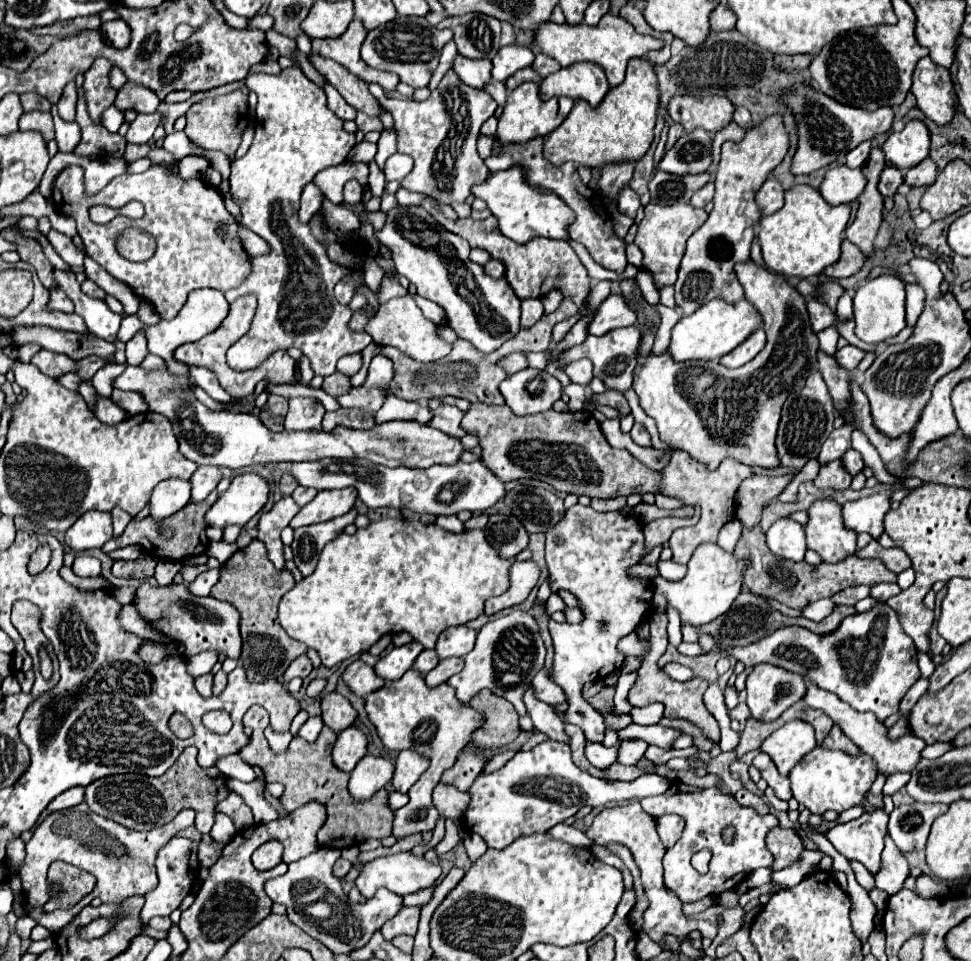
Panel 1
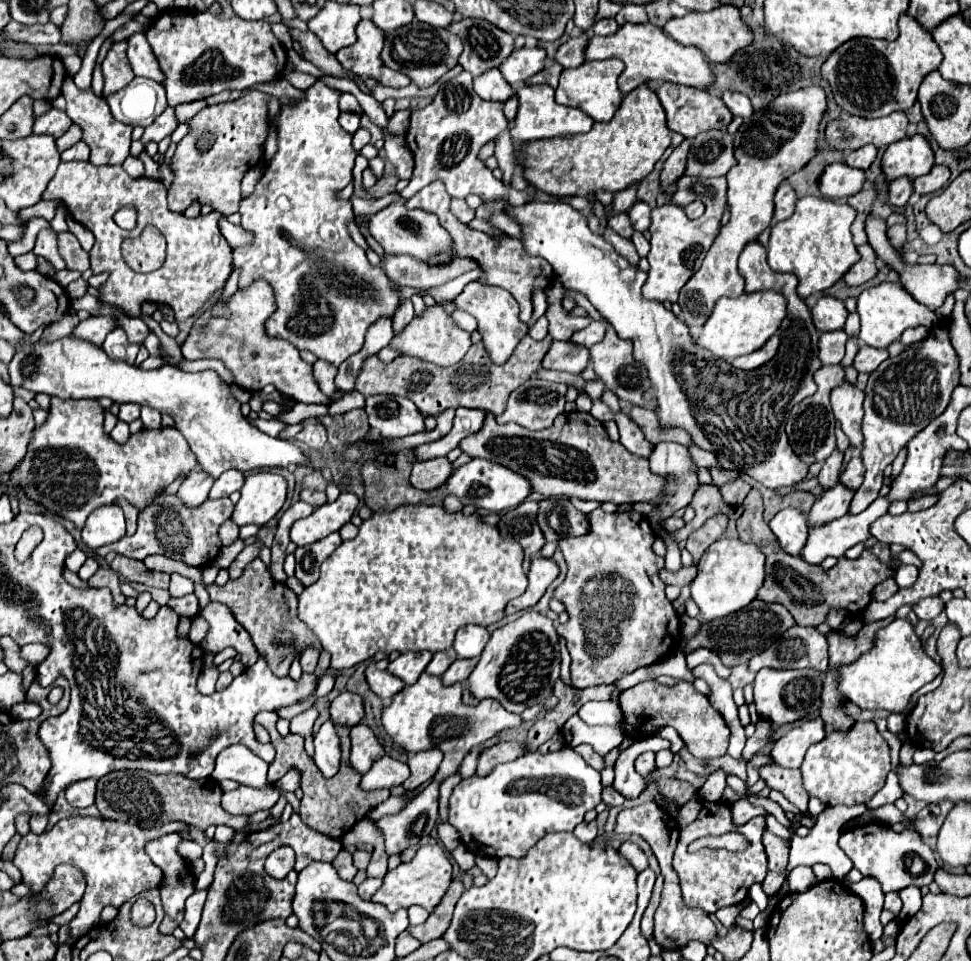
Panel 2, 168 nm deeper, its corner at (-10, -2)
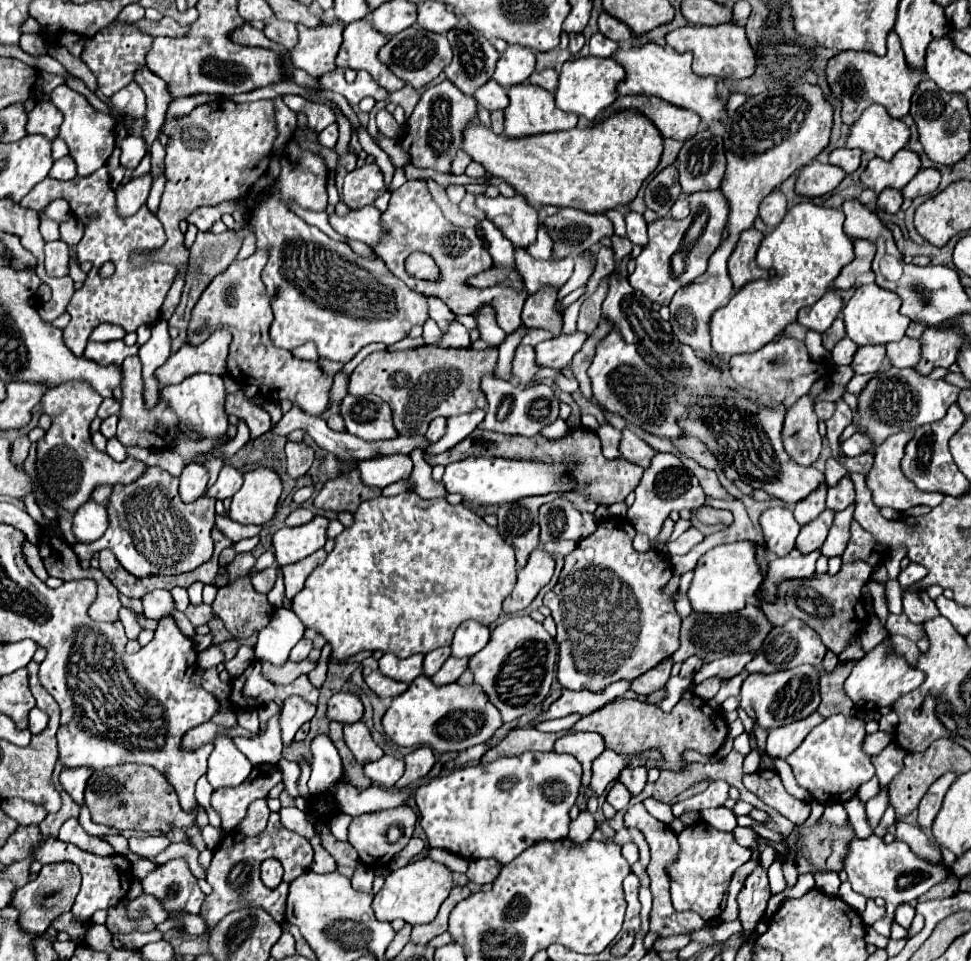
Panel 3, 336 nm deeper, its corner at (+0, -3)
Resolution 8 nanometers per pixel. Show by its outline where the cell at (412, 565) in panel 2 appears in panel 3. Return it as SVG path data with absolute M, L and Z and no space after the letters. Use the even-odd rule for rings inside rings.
M405 491L397 497L377 497L377 499L369 499L365 503L361 503L361 507L355 513L355 523L345 529L341 535L335 537L335 549L327 555L325 563L319 565L305 581L303 591L293 599L293 611L299 615L299 619L303 621L305 627L313 627L317 629L327 643L333 647L331 655L335 659L347 659L359 651L383 651L383 653L395 653L397 657L405 659L411 657L415 653L429 653L437 647L443 645L451 645L455 629L467 621L467 619L475 619L483 625L491 625L493 621L497 621L497 617L501 615L501 603L503 599L513 591L515 587L515 575L517 575L517 567L515 567L515 553L513 547L509 547L509 543L499 535L499 531L491 525L487 525L477 513L473 513L471 509L467 509L463 503L459 505L449 505L443 497L437 499L421 499L419 495Z

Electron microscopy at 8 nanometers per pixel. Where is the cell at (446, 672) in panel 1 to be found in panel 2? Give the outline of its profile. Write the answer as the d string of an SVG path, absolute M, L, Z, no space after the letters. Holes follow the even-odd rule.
M469 658L469 660L455 660L447 672L441 676L443 684L455 684L455 682L465 682L469 678L469 674L473 672L477 664L477 658Z

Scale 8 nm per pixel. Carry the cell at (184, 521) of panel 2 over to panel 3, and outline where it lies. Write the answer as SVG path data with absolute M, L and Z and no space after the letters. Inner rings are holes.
M147 467L139 479L133 483L113 487L113 493L109 497L107 505L109 513L109 527L107 531L89 545L73 545L73 551L77 557L91 559L93 553L101 549L111 549L117 557L117 561L135 577L147 577L147 575L179 575L197 569L199 565L207 563L213 557L213 539L211 529L215 527L215 499L203 495L193 503L183 503L177 491L177 479L171 477L167 471L159 467Z

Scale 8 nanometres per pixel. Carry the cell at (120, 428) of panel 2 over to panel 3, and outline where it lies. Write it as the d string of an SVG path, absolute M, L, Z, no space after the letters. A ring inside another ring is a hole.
M113 437L113 439L107 441L107 455L109 455L111 459L115 459L115 461L123 461L123 459L127 457L127 451L125 451L125 447L119 443L117 437Z

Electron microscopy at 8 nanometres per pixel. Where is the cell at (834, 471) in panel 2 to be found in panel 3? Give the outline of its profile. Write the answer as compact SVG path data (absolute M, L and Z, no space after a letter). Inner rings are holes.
M821 485L807 499L803 499L801 503L797 503L793 507L793 513L795 513L795 519L799 525L807 525L813 519L817 519L817 515L821 515L821 511L825 509L825 491L827 491L827 487Z

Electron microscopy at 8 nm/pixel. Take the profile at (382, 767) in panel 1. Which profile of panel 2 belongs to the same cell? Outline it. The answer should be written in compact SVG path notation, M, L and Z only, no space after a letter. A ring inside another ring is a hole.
M389 756L379 758L367 774L361 778L363 790L379 790L379 788L393 788L401 786L409 778L409 766L393 760Z

